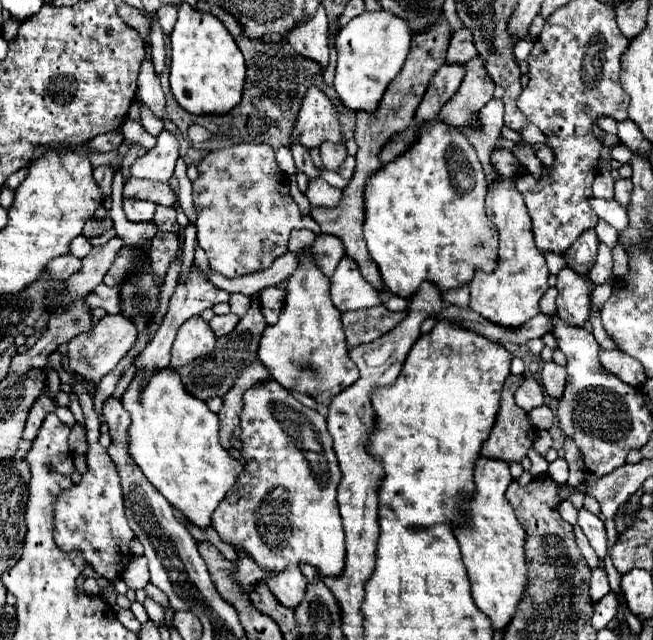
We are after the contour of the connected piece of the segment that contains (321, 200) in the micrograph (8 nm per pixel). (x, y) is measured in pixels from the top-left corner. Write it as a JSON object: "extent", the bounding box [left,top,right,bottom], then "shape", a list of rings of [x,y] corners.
{"extent":[306,178,342,206],"shape":[[[316,178],[314,182],[308,184],[306,198],[310,200],[312,206],[336,206],[340,202],[340,198],[342,198],[342,190],[332,188],[322,178]]]}

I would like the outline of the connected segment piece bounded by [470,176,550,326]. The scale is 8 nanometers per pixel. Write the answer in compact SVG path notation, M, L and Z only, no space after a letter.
M498 176L486 194L486 214L496 224L500 246L496 270L484 272L476 270L470 282L470 308L480 316L502 324L502 326L520 326L540 312L538 300L548 290L548 268L542 252L534 244L532 220L526 210L524 198L514 186L514 178Z

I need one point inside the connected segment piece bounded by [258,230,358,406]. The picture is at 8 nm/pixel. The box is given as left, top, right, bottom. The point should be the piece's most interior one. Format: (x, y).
(305, 351)

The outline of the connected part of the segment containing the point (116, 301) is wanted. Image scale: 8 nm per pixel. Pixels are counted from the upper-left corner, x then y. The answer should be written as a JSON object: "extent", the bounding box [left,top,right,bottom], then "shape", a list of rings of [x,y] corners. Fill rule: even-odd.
{"extent":[86,284,120,314],"shape":[[[106,284],[96,286],[94,292],[90,292],[86,296],[86,304],[90,306],[90,310],[94,308],[104,308],[108,314],[118,314],[120,310],[120,298],[118,298],[118,288],[110,288]]]}

